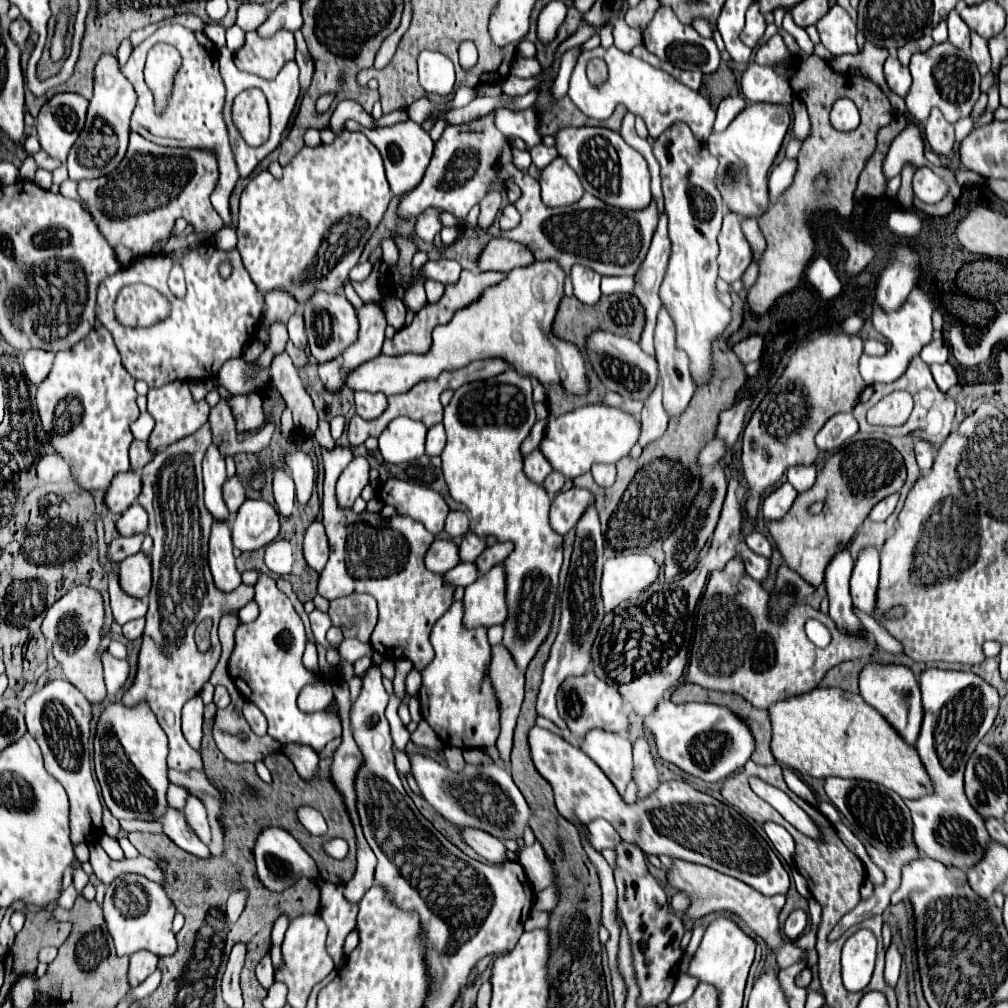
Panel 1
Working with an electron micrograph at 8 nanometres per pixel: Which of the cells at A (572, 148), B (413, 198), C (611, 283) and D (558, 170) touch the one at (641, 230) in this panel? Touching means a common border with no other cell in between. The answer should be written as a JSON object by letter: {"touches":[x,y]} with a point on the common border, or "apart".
{"A":{"touches":[617,207]},"B":{"touches":[497,170]},"C":{"touches":[618,275]},"D":{"touches":[554,206]}}

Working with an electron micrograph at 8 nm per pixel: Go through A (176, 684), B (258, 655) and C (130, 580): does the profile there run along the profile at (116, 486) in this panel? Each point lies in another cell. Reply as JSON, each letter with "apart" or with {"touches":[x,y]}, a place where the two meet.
{"A":{"touches":[140,485]},"B":"apart","C":"apart"}

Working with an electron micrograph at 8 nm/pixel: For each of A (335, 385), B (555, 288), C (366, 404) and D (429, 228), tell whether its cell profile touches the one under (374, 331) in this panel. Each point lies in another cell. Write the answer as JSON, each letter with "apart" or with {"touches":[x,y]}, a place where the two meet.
{"A":{"touches":[340,368]},"B":{"touches":[362,363]},"C":"apart","D":"apart"}

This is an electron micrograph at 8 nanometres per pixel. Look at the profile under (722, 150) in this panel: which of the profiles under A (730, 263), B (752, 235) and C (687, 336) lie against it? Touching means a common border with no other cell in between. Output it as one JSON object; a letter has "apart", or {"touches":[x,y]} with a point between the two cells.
{"A":{"touches":[734,211]},"B":{"touches":[749,216]},"C":{"touches":[716,174]}}

